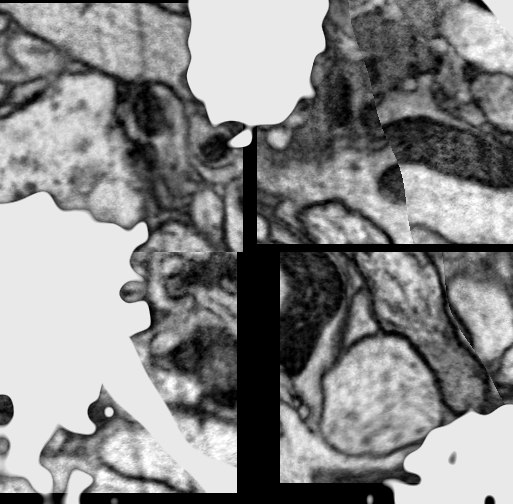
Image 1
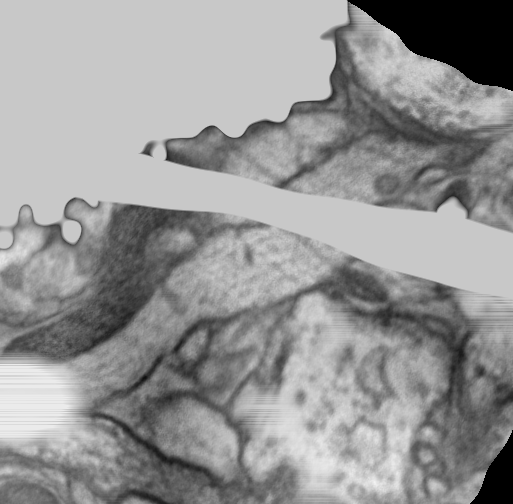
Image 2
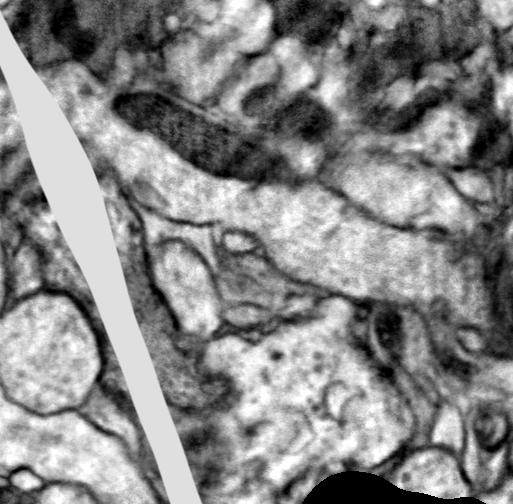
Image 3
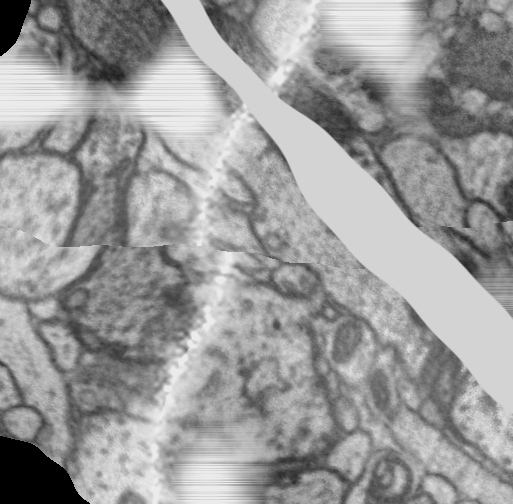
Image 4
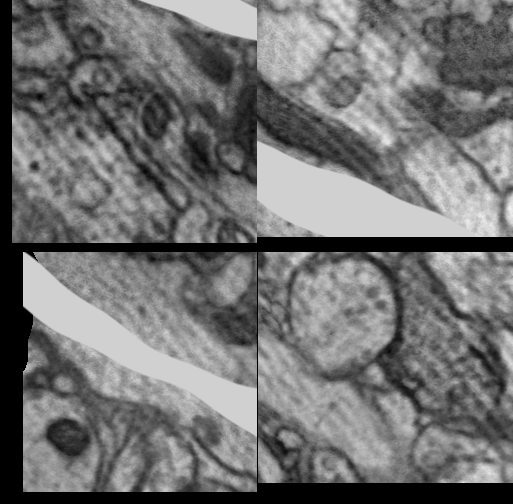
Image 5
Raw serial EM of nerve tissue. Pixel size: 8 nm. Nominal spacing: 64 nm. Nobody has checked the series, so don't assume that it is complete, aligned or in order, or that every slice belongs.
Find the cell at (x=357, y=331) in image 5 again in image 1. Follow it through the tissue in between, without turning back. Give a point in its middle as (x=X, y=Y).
(x=381, y=396)

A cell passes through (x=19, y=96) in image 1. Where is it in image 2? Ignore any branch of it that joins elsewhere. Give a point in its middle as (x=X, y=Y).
(x=276, y=348)

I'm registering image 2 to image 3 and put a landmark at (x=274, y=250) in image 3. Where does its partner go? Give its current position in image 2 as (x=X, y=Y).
(x=225, y=308)

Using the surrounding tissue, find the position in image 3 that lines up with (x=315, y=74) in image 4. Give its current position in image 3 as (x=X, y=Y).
(x=248, y=126)

